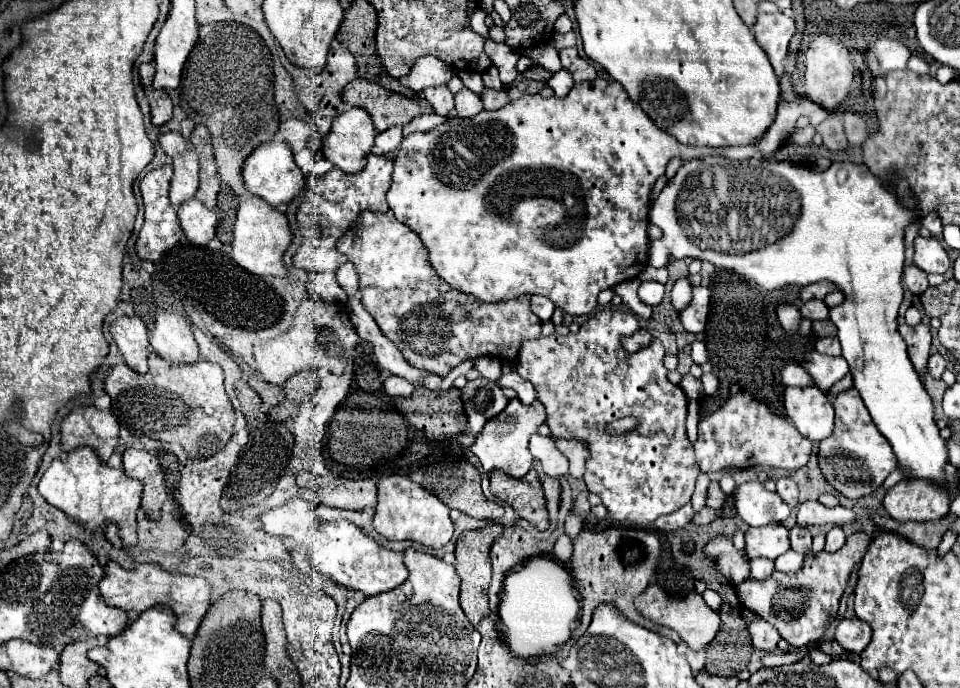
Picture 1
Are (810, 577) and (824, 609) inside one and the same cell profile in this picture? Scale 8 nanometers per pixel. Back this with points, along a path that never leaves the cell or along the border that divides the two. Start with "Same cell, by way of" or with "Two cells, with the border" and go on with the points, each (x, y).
Same cell, by way of (826, 606)

